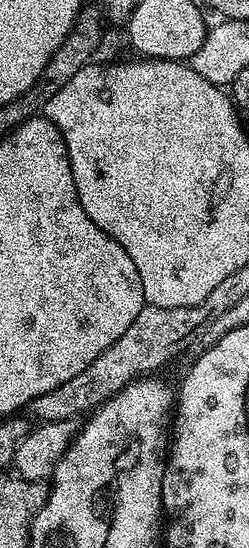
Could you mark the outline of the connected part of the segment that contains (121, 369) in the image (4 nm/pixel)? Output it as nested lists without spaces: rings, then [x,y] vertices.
[[[208,294],[203,304],[194,307],[162,307],[145,303],[126,329],[126,334],[122,334],[114,346],[102,350],[102,354],[98,354],[98,358],[94,358],[94,362],[90,362],[82,374],[74,374],[70,382],[62,382],[62,386],[34,398],[30,405],[31,415],[40,422],[76,420],[118,395],[126,385],[135,384],[140,377],[155,373],[152,371],[162,367],[185,348],[196,330],[198,332],[207,325],[211,319],[212,300],[214,296]]]

